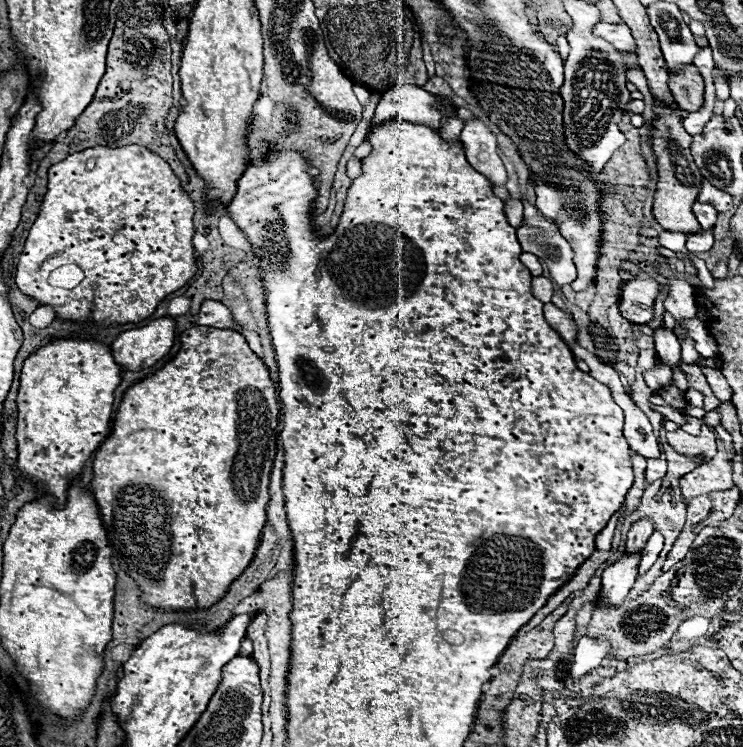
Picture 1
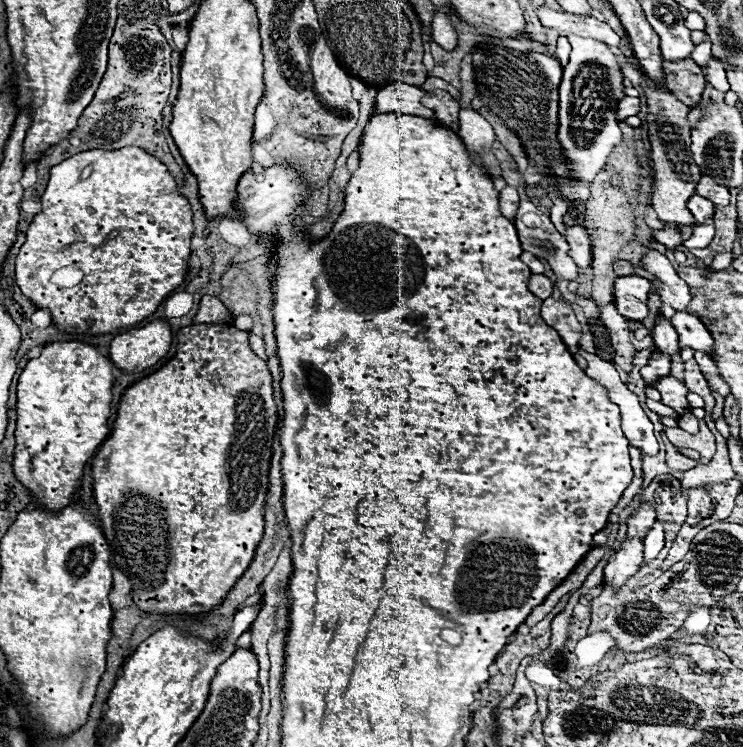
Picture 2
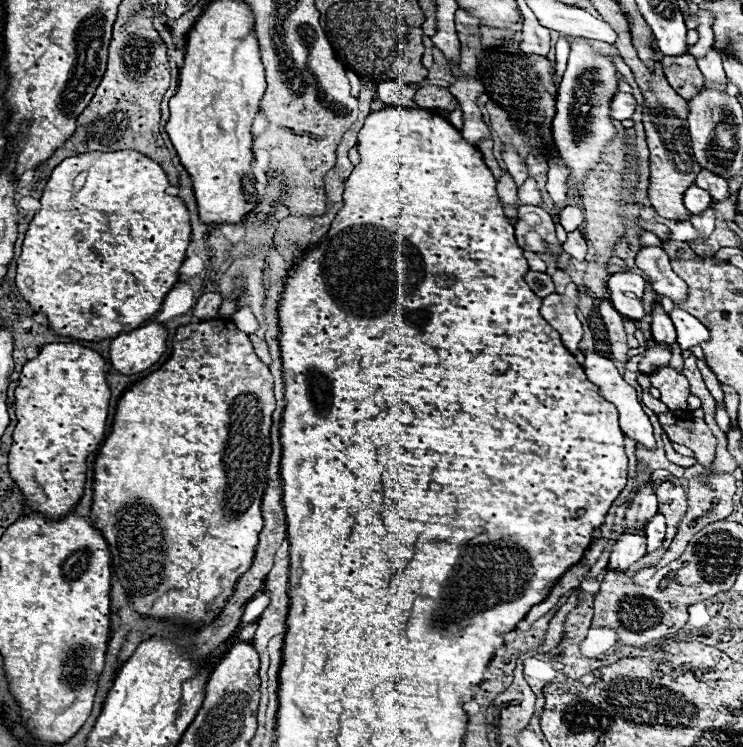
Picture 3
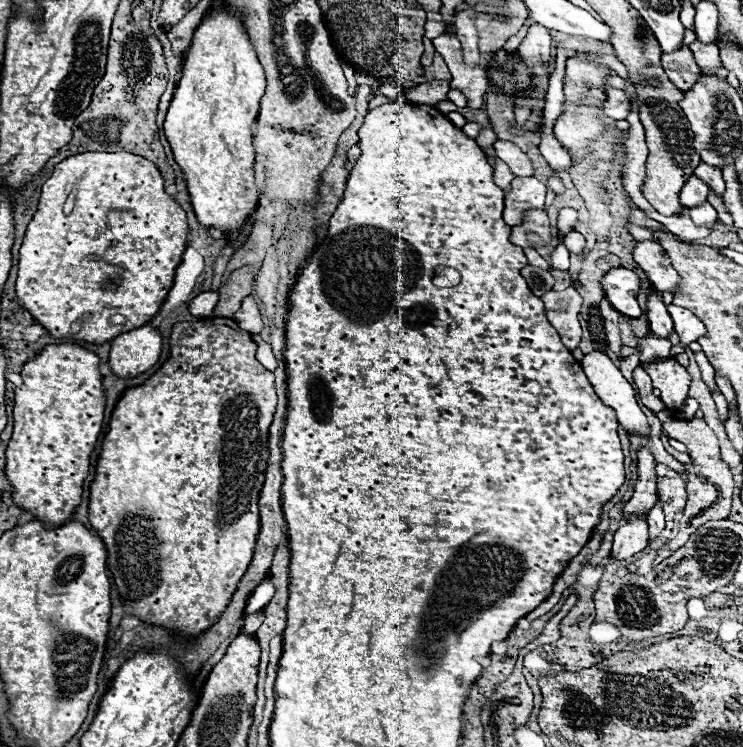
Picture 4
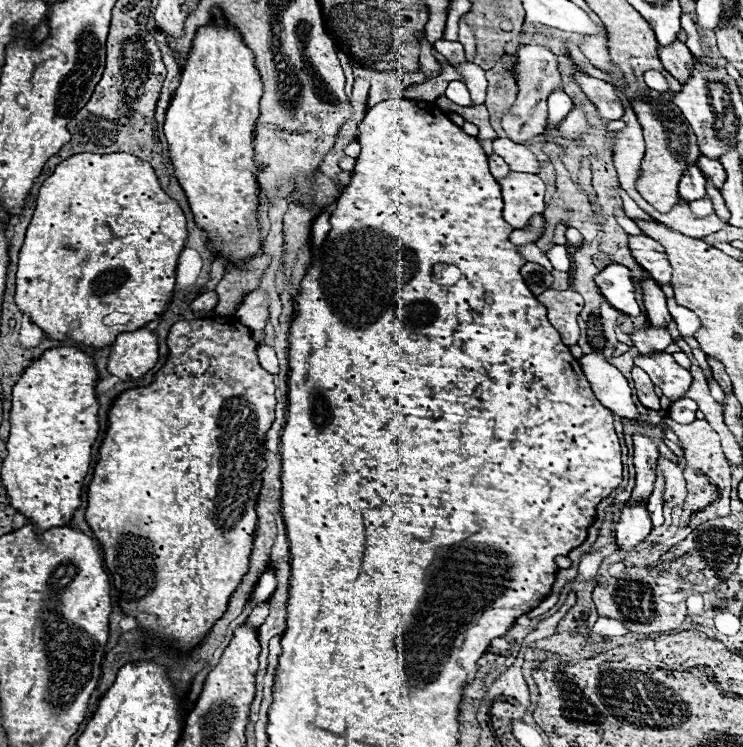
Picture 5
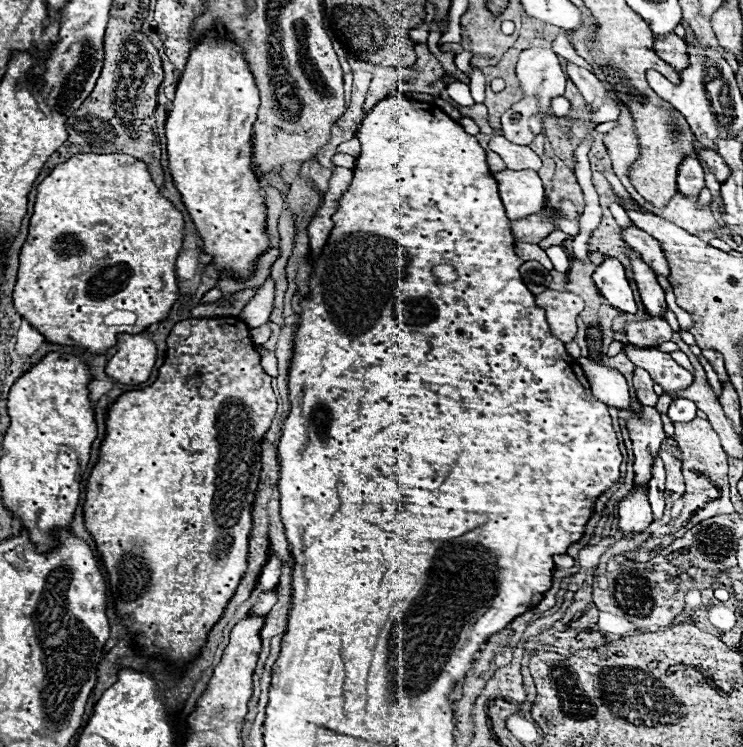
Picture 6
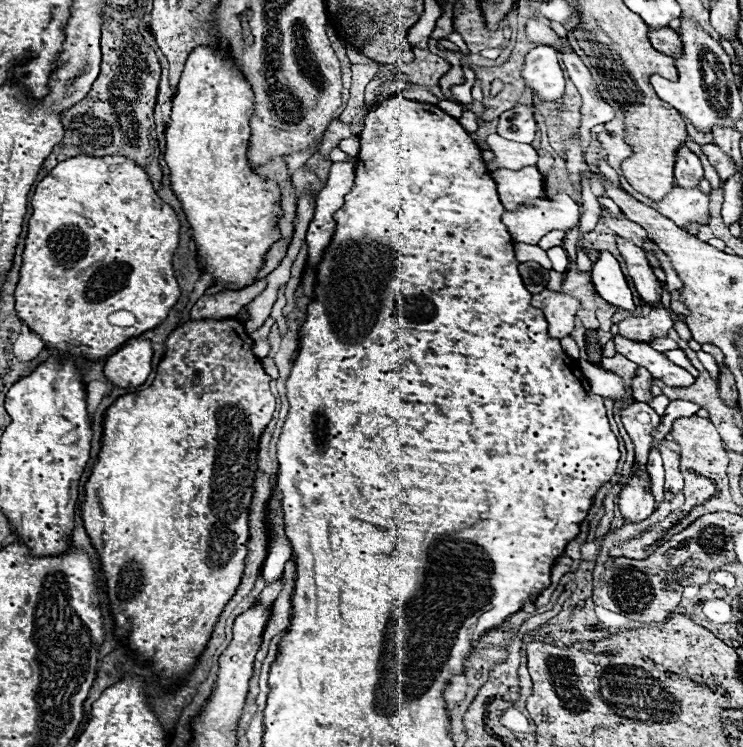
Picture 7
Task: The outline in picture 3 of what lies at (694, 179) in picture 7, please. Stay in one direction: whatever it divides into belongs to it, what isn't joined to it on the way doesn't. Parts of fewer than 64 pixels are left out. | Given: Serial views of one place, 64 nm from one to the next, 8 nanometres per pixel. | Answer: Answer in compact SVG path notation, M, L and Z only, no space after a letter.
M694 184L684 194L684 204L690 210L690 214L702 214L704 210L708 210L712 206L712 198L710 198L710 194L706 190L702 190L702 188L698 188Z

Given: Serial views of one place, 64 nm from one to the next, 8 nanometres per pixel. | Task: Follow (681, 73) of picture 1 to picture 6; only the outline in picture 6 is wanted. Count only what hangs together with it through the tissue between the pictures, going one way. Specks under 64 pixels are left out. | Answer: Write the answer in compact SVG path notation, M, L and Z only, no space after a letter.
M670 34L666 36L664 40L658 40L654 42L654 50L656 54L666 60L678 74L688 66L688 44L678 38L676 34Z

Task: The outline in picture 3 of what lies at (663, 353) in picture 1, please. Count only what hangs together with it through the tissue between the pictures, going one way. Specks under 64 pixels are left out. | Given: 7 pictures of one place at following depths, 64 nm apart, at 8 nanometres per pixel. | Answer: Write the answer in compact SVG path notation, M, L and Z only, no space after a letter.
M656 304L652 310L652 338L658 344L668 344L668 346L672 346L676 342L674 324L672 324L670 316L662 310L660 304Z

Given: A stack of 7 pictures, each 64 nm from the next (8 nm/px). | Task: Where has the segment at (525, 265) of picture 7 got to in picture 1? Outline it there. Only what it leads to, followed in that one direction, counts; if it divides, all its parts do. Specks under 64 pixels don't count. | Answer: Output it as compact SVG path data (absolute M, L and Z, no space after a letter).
M544 276L533 277L531 282L532 294L542 300L544 304L550 302L554 290L552 290L552 281Z

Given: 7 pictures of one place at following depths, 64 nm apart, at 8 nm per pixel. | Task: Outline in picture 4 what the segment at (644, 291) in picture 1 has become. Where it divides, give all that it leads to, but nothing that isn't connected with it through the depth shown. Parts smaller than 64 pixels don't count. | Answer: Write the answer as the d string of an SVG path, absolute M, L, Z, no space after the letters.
M612 268L610 272L604 274L600 284L604 286L606 298L618 312L622 312L628 318L642 316L642 310L636 300L638 292L640 292L640 278L632 270Z

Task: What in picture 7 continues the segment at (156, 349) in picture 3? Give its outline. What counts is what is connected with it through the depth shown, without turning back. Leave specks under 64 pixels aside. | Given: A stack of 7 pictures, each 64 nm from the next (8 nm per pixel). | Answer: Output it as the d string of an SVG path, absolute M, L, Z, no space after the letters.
M126 340L104 366L104 376L120 388L140 386L152 372L152 344L148 340Z

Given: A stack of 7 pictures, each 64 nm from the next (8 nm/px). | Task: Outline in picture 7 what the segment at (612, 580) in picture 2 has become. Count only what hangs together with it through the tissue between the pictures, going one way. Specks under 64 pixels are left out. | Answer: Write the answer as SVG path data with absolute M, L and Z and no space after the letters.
M632 468L632 476L618 500L624 522L642 522L654 512L654 496L650 486L650 476L638 468Z

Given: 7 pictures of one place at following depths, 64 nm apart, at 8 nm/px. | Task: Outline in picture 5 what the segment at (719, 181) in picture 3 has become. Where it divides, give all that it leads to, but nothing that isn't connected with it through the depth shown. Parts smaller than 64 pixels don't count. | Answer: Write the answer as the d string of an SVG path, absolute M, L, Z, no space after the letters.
M700 156L698 162L696 162L696 166L700 168L700 172L702 172L706 178L712 180L712 184L714 184L718 190L722 188L724 180L726 180L726 172L724 172L724 168L722 168L720 162L716 162L716 160L708 160L708 158Z

